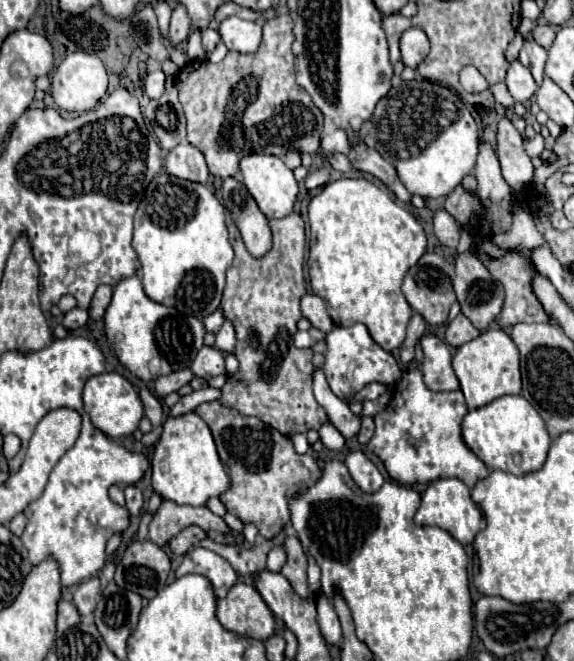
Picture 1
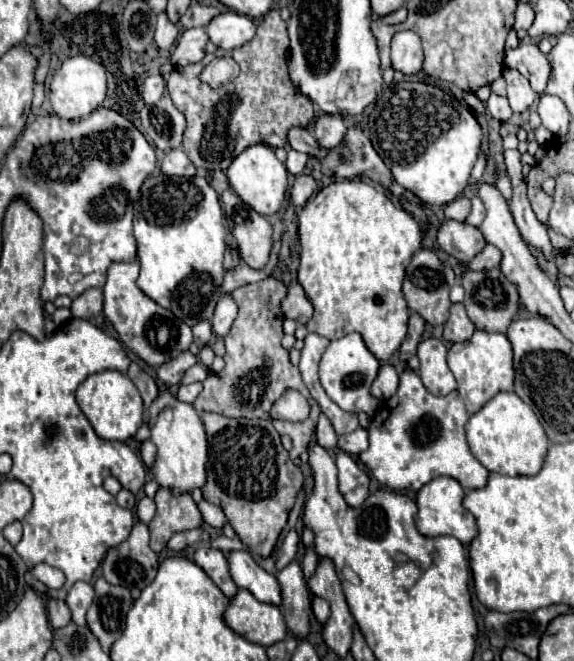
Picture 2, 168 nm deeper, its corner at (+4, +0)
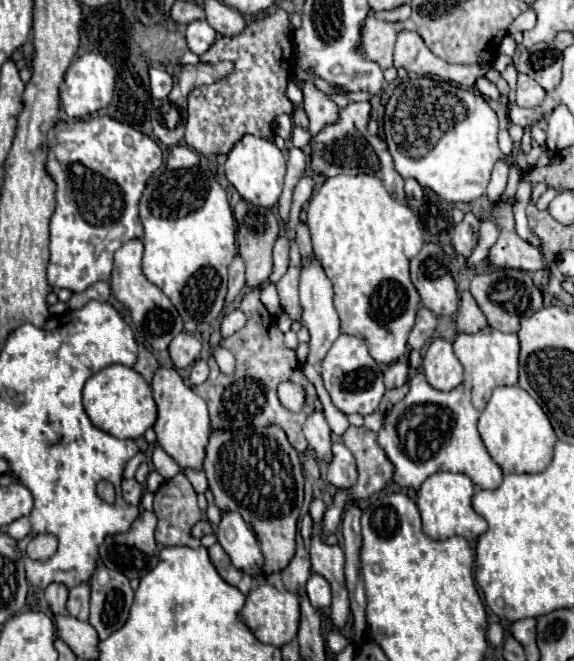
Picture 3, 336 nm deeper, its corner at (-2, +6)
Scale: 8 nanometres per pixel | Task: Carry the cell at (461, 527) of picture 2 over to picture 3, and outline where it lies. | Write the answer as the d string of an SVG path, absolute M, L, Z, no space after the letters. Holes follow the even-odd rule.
M436 472L428 476L418 490L416 506L422 516L426 536L434 540L446 540L452 536L462 536L466 540L478 540L482 532L486 532L488 524L482 516L478 516L472 508L472 494L474 484L466 474L452 474L452 472Z

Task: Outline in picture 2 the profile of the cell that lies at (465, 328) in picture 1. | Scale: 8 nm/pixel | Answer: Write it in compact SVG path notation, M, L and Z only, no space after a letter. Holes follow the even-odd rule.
M452 304L450 318L444 324L444 340L446 342L464 342L474 334L474 324L466 316L466 310L462 304Z

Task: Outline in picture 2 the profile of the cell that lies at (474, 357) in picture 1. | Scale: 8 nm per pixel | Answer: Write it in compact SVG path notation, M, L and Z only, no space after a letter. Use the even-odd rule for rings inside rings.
M476 330L470 340L452 344L452 348L448 350L448 366L458 382L458 392L466 404L468 414L476 414L498 392L513 391L513 350L506 334L492 334L492 332Z

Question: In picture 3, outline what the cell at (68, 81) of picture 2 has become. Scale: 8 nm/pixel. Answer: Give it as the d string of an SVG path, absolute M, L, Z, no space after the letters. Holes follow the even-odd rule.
M88 52L70 64L64 82L60 86L60 102L70 118L84 118L88 114L106 108L112 102L114 84L116 84L116 70L112 68L112 64L100 54Z

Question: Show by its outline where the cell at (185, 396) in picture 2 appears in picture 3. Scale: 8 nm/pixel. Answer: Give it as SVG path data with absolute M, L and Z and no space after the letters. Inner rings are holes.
M196 360L194 362L194 366L192 366L192 372L190 372L190 384L202 384L204 380L208 378L208 364L206 364L206 360Z

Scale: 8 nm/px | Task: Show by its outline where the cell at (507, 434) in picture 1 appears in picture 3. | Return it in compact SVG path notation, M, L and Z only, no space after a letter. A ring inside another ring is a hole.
M500 386L494 390L488 406L480 414L478 432L494 462L504 472L514 474L536 474L546 470L550 466L552 450L558 440L540 404L520 386Z

